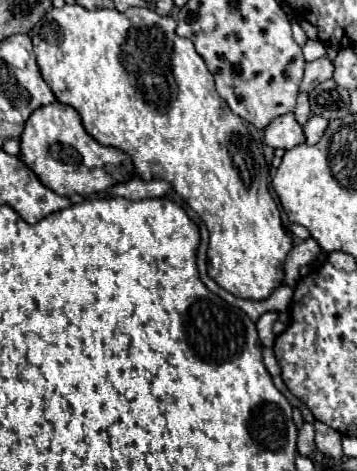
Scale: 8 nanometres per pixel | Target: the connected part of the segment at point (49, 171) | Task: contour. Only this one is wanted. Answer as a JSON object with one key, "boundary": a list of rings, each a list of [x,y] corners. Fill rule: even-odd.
{"boundary":[[[59,101],[39,107],[27,119],[21,135],[21,155],[25,165],[39,177],[39,181],[63,197],[91,197],[105,193],[113,185],[125,183],[135,175],[133,161],[127,153],[97,143],[81,125],[79,113]]]}

